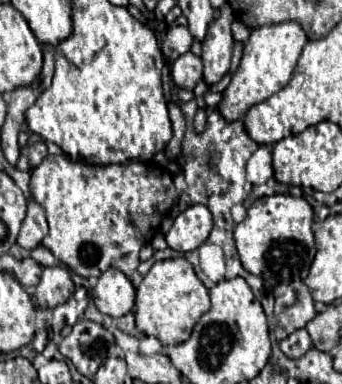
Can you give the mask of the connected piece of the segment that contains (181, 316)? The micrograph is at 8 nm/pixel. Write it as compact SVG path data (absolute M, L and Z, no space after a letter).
M184 257L156 261L136 293L136 329L144 335L156 337L162 345L176 345L190 337L196 321L208 309L208 289L196 277L194 267Z

